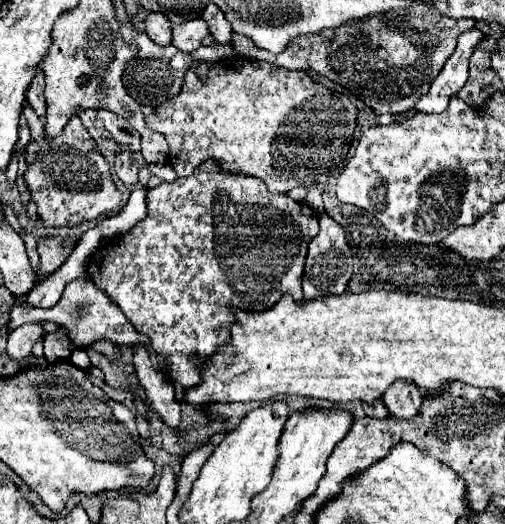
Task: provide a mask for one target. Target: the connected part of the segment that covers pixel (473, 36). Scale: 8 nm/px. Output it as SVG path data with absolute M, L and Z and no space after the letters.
M473 28L469 32L463 32L457 38L455 52L445 62L443 70L439 72L439 76L431 84L429 92L425 96L421 96L419 102L415 104L417 112L439 114L439 112L447 110L451 96L457 94L463 88L463 84L467 82L467 76L469 76L467 60L469 60L473 48L479 44L481 38L483 38L483 34L477 28Z

